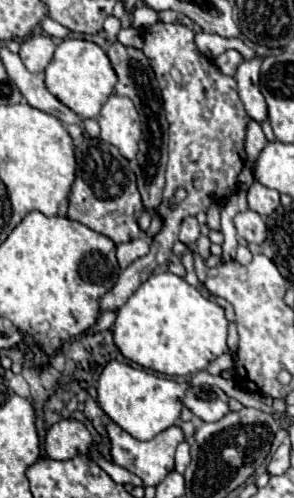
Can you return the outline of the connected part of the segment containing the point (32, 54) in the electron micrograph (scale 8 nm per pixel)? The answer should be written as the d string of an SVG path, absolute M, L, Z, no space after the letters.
M32 32L28 38L22 40L20 58L22 58L24 66L30 72L40 74L40 72L44 72L44 68L52 60L54 50L56 50L56 44L54 44L54 40L48 34L44 34L44 32Z

